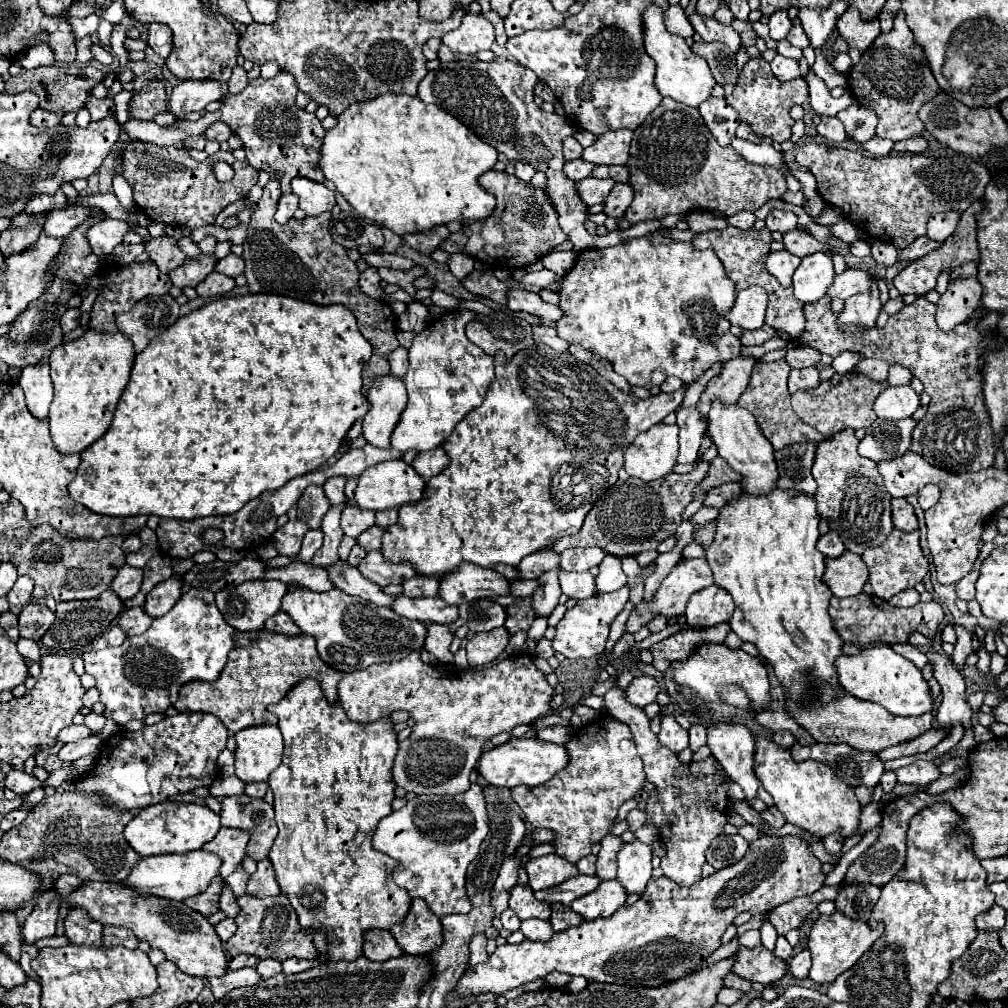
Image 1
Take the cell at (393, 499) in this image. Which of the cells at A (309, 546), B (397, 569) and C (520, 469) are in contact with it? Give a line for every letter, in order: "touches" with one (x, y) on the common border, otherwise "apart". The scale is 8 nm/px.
A: apart
B: apart
C: touches (416, 500)

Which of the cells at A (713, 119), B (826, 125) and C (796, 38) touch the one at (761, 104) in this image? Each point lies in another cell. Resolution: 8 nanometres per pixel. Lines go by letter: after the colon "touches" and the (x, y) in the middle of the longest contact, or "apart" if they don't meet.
A: touches (733, 109)
B: apart
C: apart

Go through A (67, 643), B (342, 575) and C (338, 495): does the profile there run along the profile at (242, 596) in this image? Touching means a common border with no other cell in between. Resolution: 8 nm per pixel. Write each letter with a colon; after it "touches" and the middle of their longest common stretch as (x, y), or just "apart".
A: apart
B: apart
C: apart

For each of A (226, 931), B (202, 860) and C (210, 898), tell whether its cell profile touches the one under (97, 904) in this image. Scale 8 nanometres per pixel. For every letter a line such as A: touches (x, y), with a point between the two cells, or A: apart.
A: touches (217, 935)
B: touches (151, 897)
C: touches (195, 910)

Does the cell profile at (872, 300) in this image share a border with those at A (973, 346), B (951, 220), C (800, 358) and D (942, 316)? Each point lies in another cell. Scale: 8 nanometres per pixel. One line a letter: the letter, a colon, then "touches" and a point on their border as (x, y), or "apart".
A: touches (853, 324)
B: apart
C: apart
D: apart

